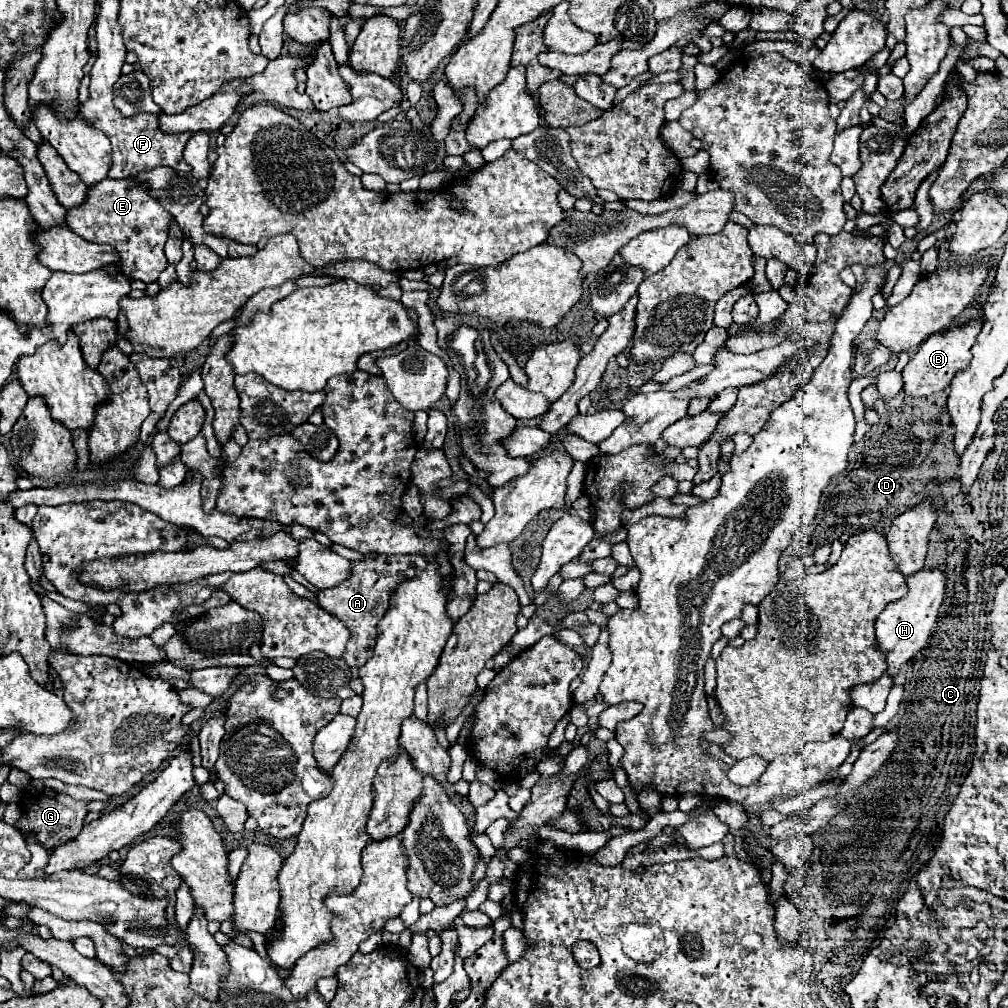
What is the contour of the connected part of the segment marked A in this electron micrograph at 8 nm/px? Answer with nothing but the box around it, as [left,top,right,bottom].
[315,553,427,667]

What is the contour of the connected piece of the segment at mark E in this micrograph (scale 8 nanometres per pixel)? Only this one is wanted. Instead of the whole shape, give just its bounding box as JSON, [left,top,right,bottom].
[65,179,171,283]

